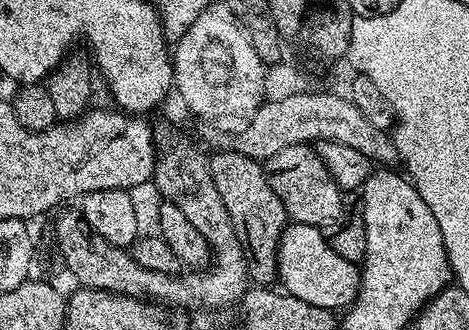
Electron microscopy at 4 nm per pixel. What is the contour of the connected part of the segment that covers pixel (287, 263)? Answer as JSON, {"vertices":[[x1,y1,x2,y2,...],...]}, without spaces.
{"vertices":[[289,222,278,245,278,283,287,294,336,313,352,306,360,288,360,267,330,249,328,235,314,225]]}

